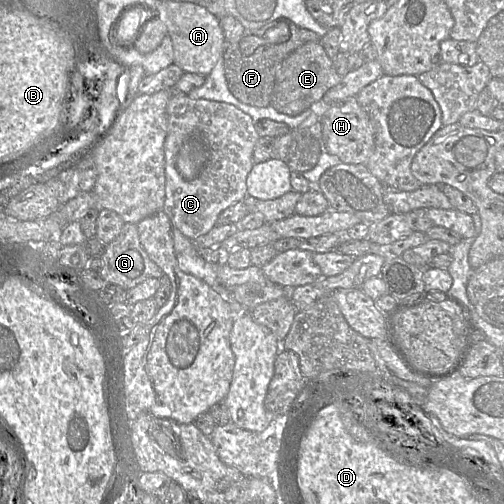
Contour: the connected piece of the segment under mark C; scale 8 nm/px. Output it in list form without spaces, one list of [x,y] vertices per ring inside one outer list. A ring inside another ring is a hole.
[[[174,92],[167,105],[167,134],[164,142],[165,203],[163,211],[174,228],[190,240],[208,233],[219,215],[248,195],[247,176],[254,161],[253,151],[259,135],[253,119],[232,104],[206,99],[191,99]],[[189,140],[200,140],[208,149],[208,160],[200,174],[193,180],[185,180],[176,168],[176,160],[182,146]]]

